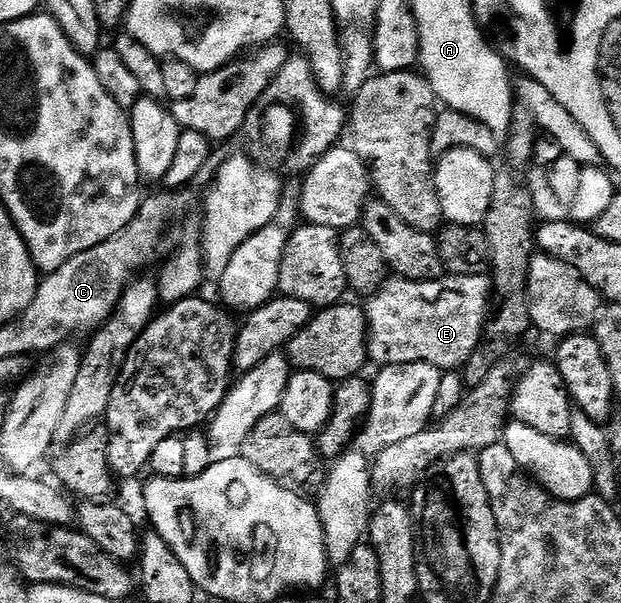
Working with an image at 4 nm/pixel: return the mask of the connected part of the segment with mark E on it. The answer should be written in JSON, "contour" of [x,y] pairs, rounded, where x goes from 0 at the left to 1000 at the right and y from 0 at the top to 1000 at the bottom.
{"contour":[[[784,456],[625,461],[588,502],[591,594],[612,610],[689,602],[709,612],[742,612],[778,567],[792,502],[794,469]]]}

